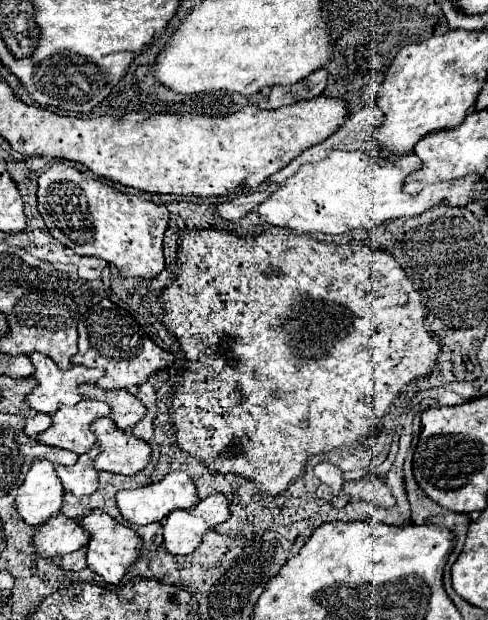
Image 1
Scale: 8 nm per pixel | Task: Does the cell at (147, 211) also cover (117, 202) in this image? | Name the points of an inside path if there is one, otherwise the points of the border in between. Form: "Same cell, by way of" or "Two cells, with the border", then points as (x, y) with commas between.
Same cell, by way of (130, 210)

